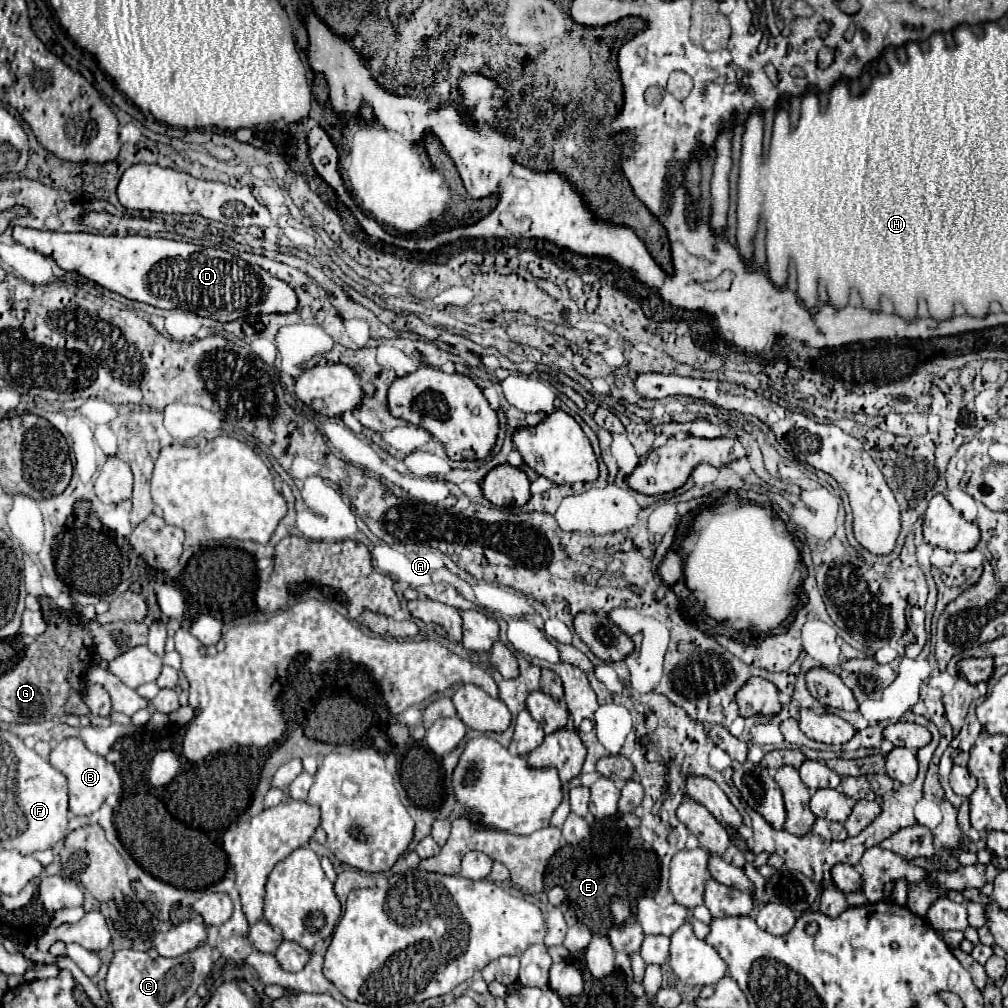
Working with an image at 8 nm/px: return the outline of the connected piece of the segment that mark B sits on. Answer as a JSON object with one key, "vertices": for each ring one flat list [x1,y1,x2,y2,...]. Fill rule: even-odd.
{"vertices":[[70,737,60,741,52,753,50,753,50,765,58,769,70,783,70,811,74,815,90,815,100,809,100,805,106,801,108,795,122,794,122,779,112,763,108,763,104,757,90,753,82,739]]}

